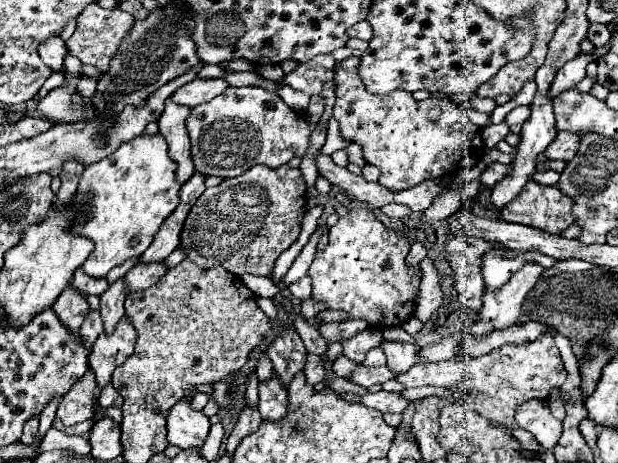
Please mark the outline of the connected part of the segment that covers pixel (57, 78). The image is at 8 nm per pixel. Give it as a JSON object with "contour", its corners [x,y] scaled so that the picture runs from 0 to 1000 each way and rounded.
{"contour":[[[86,156],[84,162],[73,175],[73,179],[65,190],[61,205],[70,212],[73,210],[84,192],[95,188],[104,177],[104,160],[99,156]]]}

